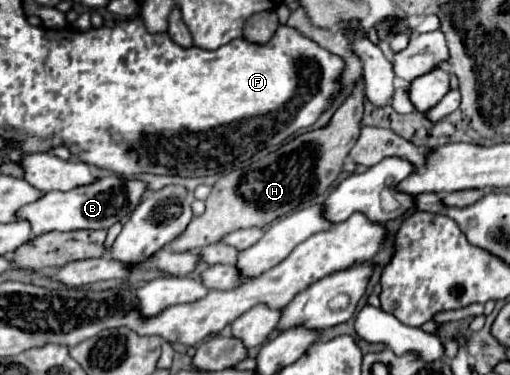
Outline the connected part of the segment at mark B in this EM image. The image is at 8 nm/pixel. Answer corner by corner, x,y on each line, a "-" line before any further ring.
104,175
92,185
76,187
72,191
50,191
34,203
16,211
18,221
28,221
34,235
50,231
74,231
74,229
108,229
118,221
124,221
140,203
146,185
142,181
130,181
116,175

